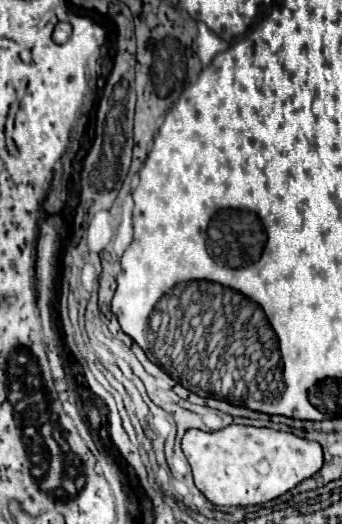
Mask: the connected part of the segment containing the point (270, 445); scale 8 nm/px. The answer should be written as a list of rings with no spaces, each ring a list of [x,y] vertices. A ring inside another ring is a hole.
[[[230,424],[216,432],[186,430],[182,438],[196,488],[218,506],[250,506],[270,502],[322,468],[322,446],[292,432]]]

